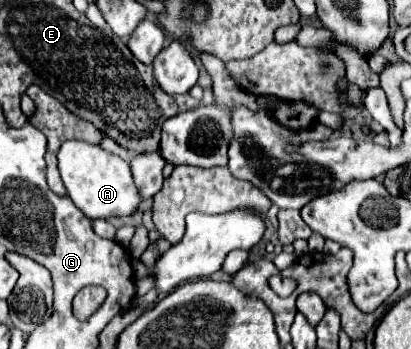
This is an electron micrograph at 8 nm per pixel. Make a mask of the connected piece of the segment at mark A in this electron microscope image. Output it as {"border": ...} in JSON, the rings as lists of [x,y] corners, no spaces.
{"border":[[[66,141],[58,151],[58,169],[72,203],[82,209],[88,219],[108,219],[108,217],[128,217],[132,215],[142,197],[132,181],[128,161],[104,151],[98,145],[84,141]]]}

